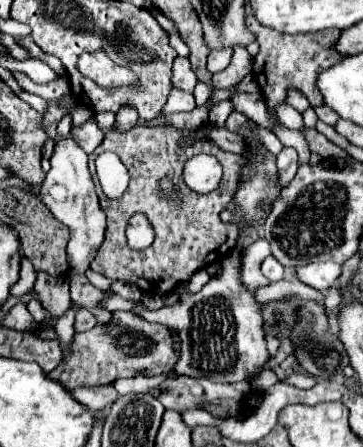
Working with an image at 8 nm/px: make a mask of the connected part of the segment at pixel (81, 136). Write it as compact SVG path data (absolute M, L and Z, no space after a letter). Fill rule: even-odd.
M95 120L77 126L77 130L71 130L71 136L73 136L73 140L75 140L87 154L91 154L91 152L101 144L101 140L103 140L103 134L101 134L101 130L99 130L99 126L97 126Z

